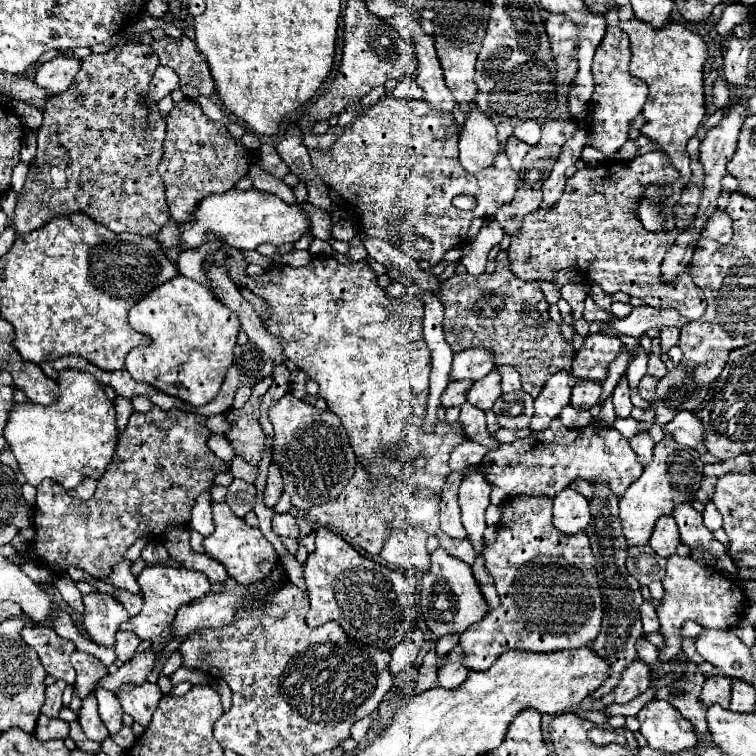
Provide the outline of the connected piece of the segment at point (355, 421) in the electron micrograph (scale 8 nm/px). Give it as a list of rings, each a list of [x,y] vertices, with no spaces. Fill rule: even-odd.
[[[220,247],[220,249],[218,249],[218,255],[210,253],[210,255],[204,259],[204,263],[202,263],[202,267],[214,267],[214,265],[216,265],[216,267],[228,267],[230,279],[236,283],[236,287],[240,287],[240,289],[250,289],[250,291],[254,291],[256,295],[262,295],[264,299],[268,299],[268,303],[272,305],[272,317],[266,323],[266,328],[270,333],[276,335],[276,337],[282,337],[282,339],[284,339],[284,353],[286,353],[286,357],[288,357],[290,361],[294,361],[294,363],[308,375],[308,379],[314,379],[314,381],[320,385],[320,397],[324,397],[324,399],[328,401],[330,411],[340,417],[342,425],[344,425],[346,431],[348,431],[348,437],[350,437],[350,443],[352,443],[352,449],[354,449],[356,457],[362,457],[362,459],[368,463],[368,471],[370,471],[372,479],[380,479],[380,477],[384,477],[384,475],[392,475],[392,477],[398,477],[398,479],[406,481],[408,485],[414,485],[414,487],[428,487],[428,489],[432,489],[434,493],[440,493],[440,491],[442,491],[442,485],[444,485],[444,479],[446,479],[446,475],[450,473],[450,469],[448,469],[448,457],[450,457],[454,445],[458,445],[458,443],[464,441],[464,435],[462,435],[462,431],[460,431],[460,423],[448,425],[446,421],[436,423],[436,433],[434,433],[434,435],[424,435],[424,433],[420,431],[422,419],[424,419],[424,413],[426,413],[428,377],[430,377],[430,369],[432,369],[432,365],[430,365],[430,349],[428,349],[428,345],[426,345],[426,341],[424,341],[424,335],[422,335],[424,303],[422,303],[418,297],[414,297],[414,295],[390,297],[390,295],[378,285],[376,273],[368,267],[366,261],[358,261],[358,263],[352,263],[352,265],[340,265],[332,255],[324,255],[324,253],[322,253],[322,255],[314,255],[312,261],[310,261],[308,265],[304,265],[304,267],[278,265],[278,269],[268,269],[268,271],[264,271],[262,275],[248,275],[248,273],[246,273],[246,265],[248,265],[248,263],[246,263],[242,251],[230,249],[230,247]],[[408,449],[410,449],[410,453],[412,453],[412,459],[414,459],[416,455],[426,457],[426,465],[424,465],[422,469],[410,469],[410,465],[406,463],[408,455],[404,455],[404,451],[408,451]]]

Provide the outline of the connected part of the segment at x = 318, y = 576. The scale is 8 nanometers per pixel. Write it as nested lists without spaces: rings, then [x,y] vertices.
[[[326,527],[316,529],[316,549],[304,563],[304,579],[310,597],[310,611],[306,615],[308,627],[318,627],[332,619],[340,623],[350,639],[388,651],[406,641],[414,629],[414,623],[404,617],[400,599],[406,593],[414,593],[416,581],[402,571],[388,569],[360,555]]]

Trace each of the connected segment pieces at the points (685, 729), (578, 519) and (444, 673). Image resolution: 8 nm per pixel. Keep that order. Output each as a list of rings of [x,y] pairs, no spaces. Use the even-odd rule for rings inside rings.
[[[648,701],[638,711],[636,719],[640,723],[640,733],[646,737],[652,749],[674,753],[674,747],[680,751],[698,743],[692,723],[688,723],[688,719],[684,719],[680,711],[666,701]]]
[[[572,487],[560,491],[554,497],[554,527],[562,533],[578,533],[584,531],[590,523],[590,503]]]
[[[444,663],[438,669],[438,683],[444,689],[456,689],[466,679],[466,675],[468,675],[468,671],[464,667],[462,669],[450,669],[450,663]]]

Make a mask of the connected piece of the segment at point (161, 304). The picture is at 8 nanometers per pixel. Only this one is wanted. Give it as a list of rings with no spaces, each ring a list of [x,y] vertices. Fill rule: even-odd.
[[[178,275],[138,301],[128,313],[128,323],[152,339],[150,345],[136,347],[126,355],[126,369],[136,381],[184,399],[194,407],[206,405],[218,395],[224,373],[234,363],[240,321],[204,285]]]

